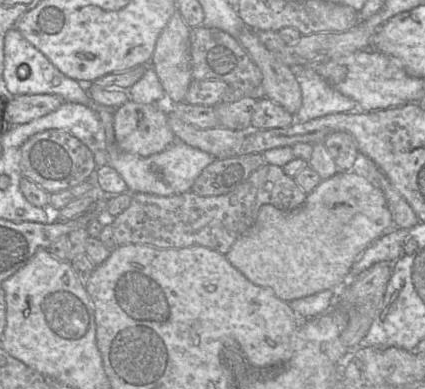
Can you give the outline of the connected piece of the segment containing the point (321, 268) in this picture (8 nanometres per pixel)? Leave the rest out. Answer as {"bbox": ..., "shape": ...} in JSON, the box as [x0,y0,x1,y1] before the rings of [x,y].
{"bbox":[225,171,395,302],"shape":[[[338,171],[332,177],[321,180],[317,187],[307,194],[304,204],[295,210],[280,210],[270,204],[263,205],[259,210],[255,223],[233,243],[227,254],[225,254],[225,257],[229,263],[240,271],[249,281],[256,285],[272,289],[280,299],[290,302],[294,299],[313,295],[324,290],[341,289],[350,279],[350,270],[364,250],[393,227],[395,227],[395,225],[392,214],[388,208],[383,192],[371,184],[366,178],[353,171]]]}

